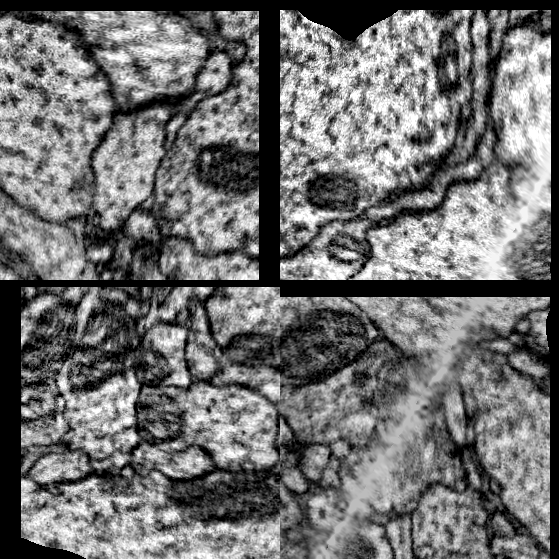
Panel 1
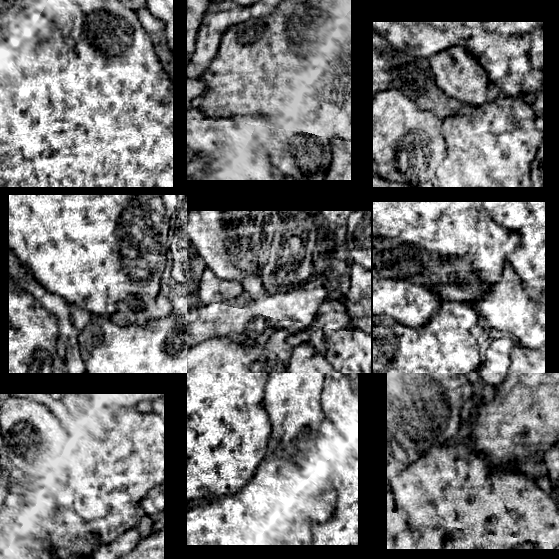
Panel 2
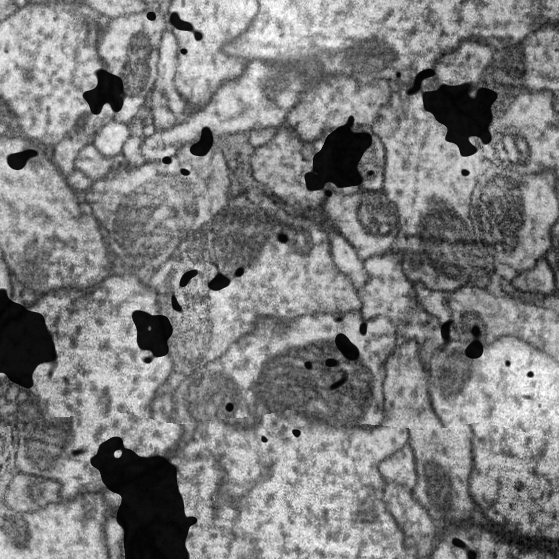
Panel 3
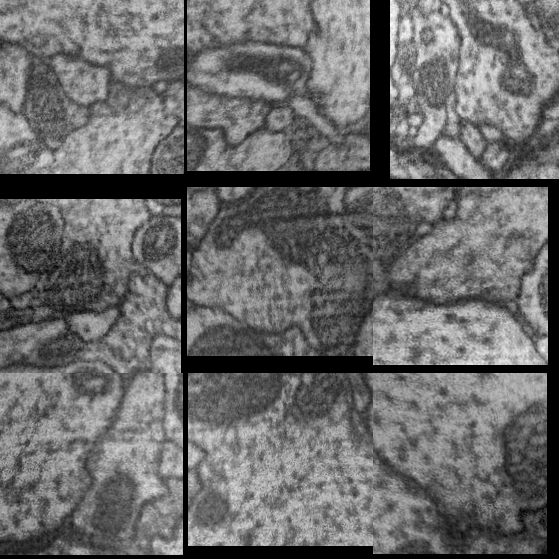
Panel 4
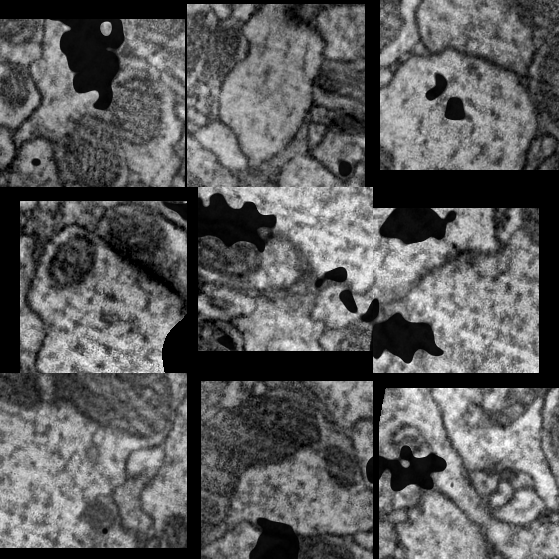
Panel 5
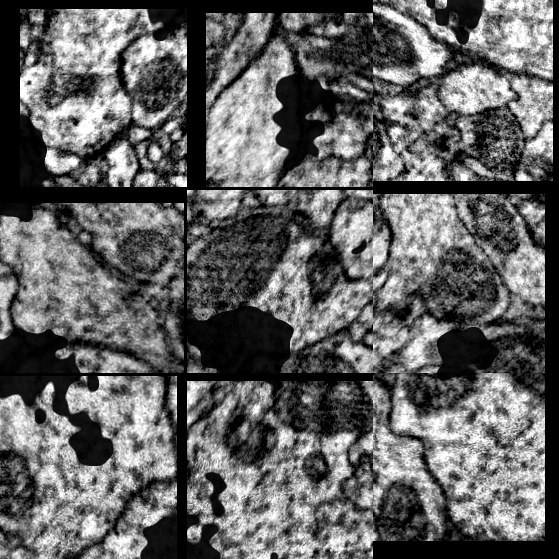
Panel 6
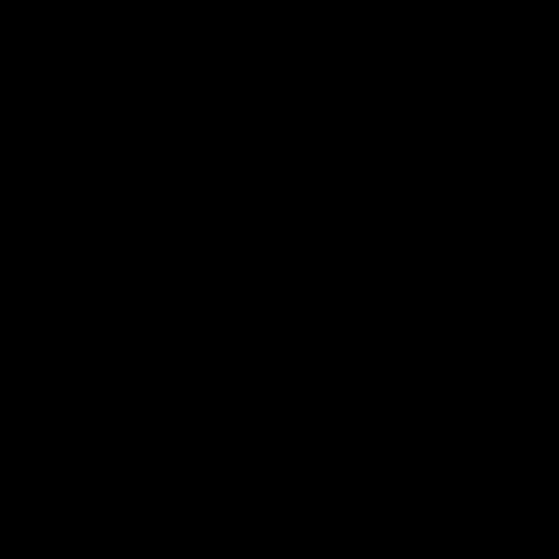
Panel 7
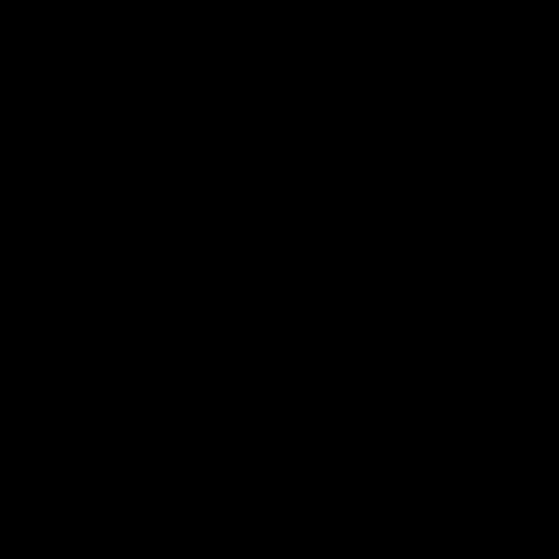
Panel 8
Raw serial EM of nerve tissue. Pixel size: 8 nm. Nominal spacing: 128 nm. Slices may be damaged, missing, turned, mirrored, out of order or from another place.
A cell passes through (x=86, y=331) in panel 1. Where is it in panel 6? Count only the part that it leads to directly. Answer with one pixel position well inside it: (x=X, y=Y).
(x=431, y=251)

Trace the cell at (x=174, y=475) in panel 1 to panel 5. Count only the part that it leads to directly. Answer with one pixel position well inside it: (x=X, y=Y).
(x=353, y=140)

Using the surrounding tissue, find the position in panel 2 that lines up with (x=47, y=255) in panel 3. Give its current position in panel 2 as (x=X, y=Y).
(x=519, y=444)

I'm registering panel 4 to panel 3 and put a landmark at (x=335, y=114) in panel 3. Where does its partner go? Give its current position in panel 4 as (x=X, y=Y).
(x=210, y=110)

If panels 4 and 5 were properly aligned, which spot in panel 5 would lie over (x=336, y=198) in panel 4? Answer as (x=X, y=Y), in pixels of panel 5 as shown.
(x=241, y=394)

